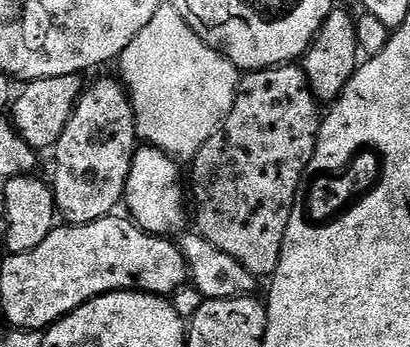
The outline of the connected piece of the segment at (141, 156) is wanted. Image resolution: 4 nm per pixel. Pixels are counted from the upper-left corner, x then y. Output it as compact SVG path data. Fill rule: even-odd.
M148 145L138 146L133 154L123 203L126 208L129 206L128 214L133 222L153 235L173 237L186 230L187 187L181 184L181 171L177 167L180 167L178 160Z

